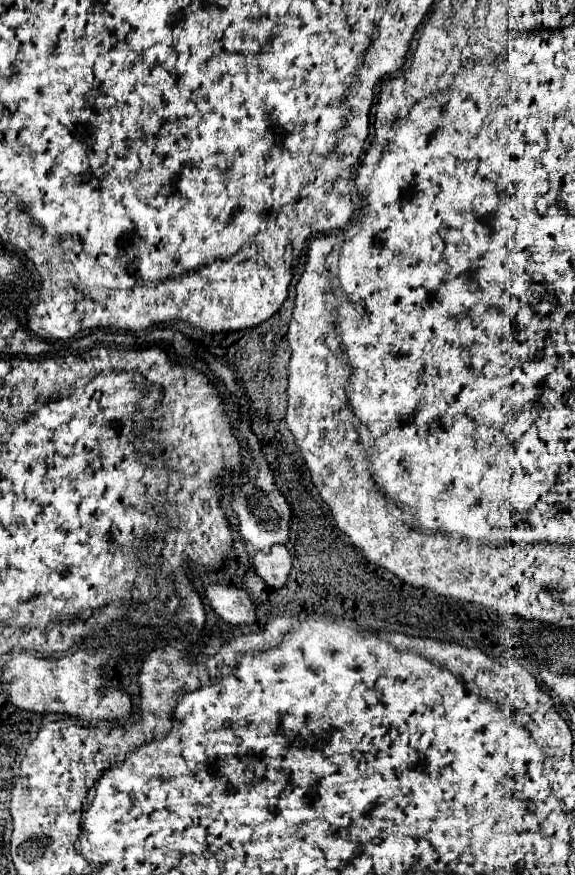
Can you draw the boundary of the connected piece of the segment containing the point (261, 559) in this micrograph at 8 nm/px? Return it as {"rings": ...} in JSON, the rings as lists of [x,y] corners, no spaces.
{"rings":[[[276,544],[276,546],[272,546],[272,550],[268,554],[258,550],[252,556],[252,566],[254,566],[254,572],[266,584],[270,584],[274,588],[280,588],[286,582],[288,574],[290,574],[292,562],[290,562],[290,554],[288,554],[286,546]]]}

